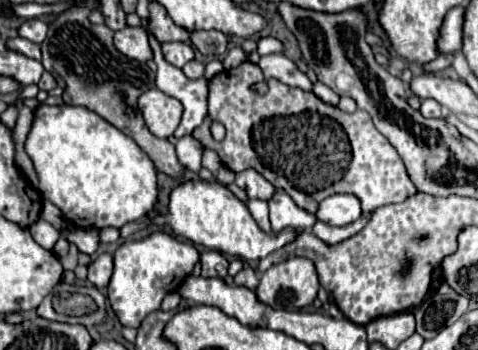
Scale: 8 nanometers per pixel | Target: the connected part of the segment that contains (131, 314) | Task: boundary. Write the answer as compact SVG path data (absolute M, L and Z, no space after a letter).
M155 232L149 238L125 242L115 252L115 270L107 286L107 300L123 326L139 328L143 318L161 308L165 294L175 292L181 280L193 272L199 252L190 242L181 242L165 232Z

